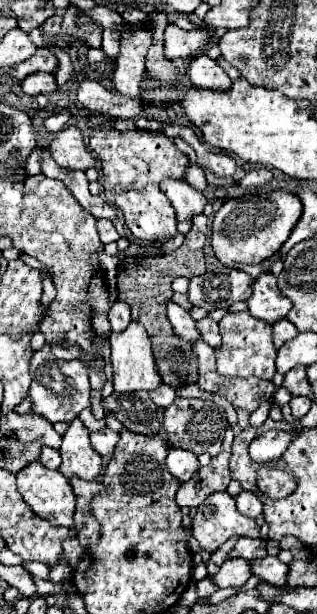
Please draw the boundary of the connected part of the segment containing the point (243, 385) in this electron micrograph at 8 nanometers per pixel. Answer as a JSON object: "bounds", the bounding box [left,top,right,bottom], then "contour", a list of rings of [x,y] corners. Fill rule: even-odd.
{"bounds":[194,342,276,412],"contour":[[[194,342],[194,352],[200,360],[200,380],[198,386],[206,392],[222,394],[234,408],[244,408],[248,412],[256,410],[260,402],[272,400],[276,386],[260,378],[224,378],[216,374],[216,356],[206,342]]]}

